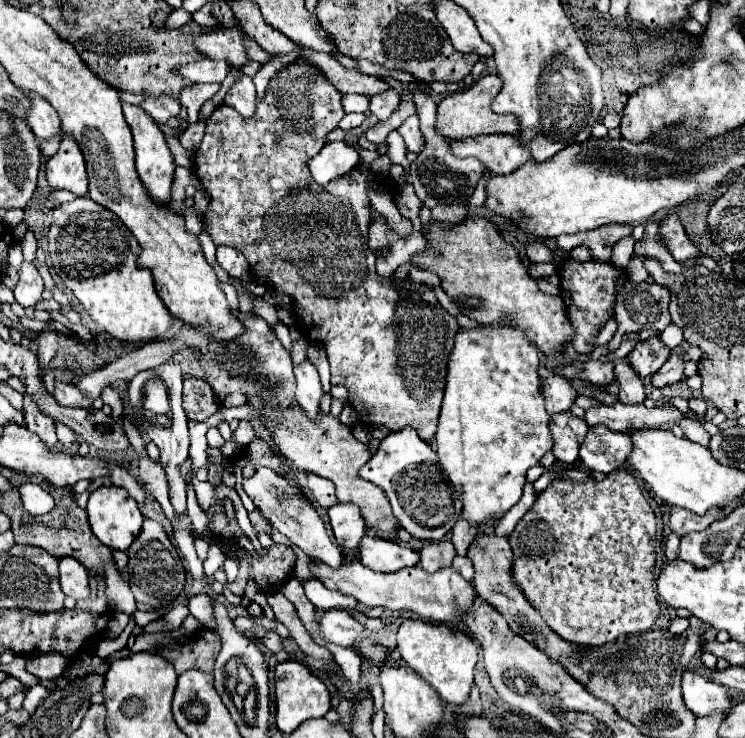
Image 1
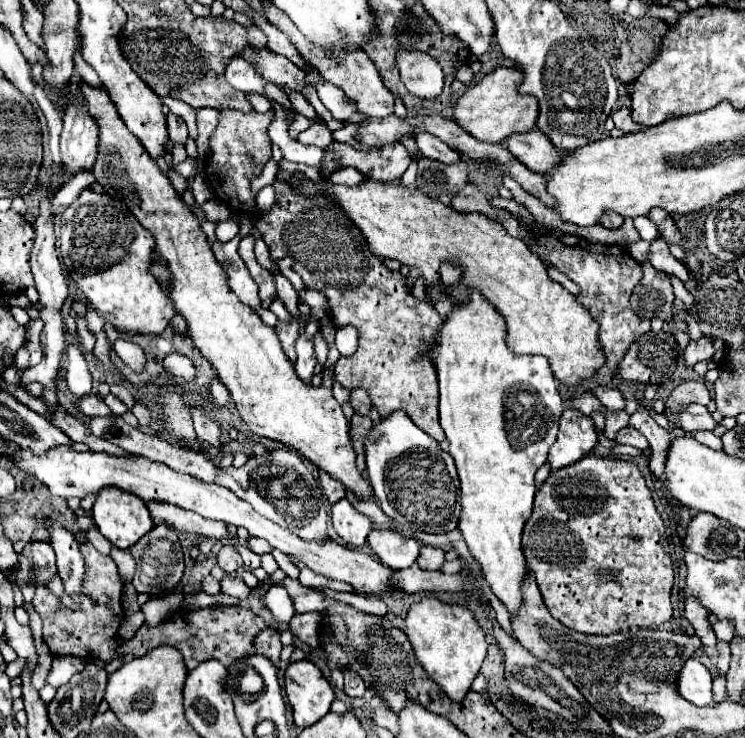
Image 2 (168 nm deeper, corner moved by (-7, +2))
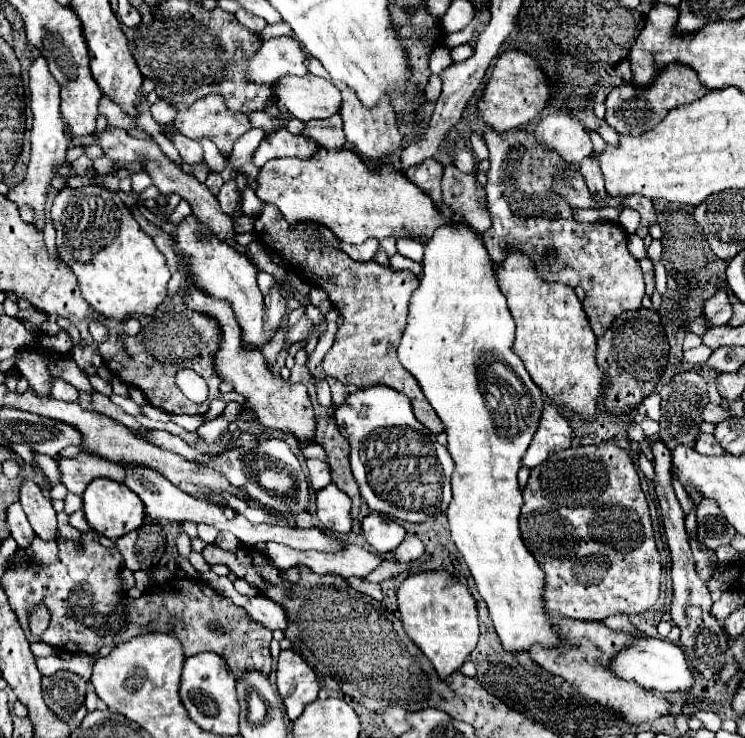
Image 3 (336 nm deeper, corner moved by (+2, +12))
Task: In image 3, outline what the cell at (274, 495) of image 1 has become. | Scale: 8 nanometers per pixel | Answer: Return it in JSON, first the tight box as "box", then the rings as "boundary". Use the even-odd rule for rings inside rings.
{"box":[145,430,309,514],"boundary":[[[153,430],[151,436],[145,436],[145,438],[149,442],[153,442],[155,446],[159,446],[159,448],[171,450],[171,452],[187,458],[187,460],[197,460],[197,462],[203,462],[203,464],[219,470],[221,474],[227,476],[227,480],[233,486],[247,488],[245,492],[249,492],[251,500],[259,502],[261,506],[271,508],[275,512],[293,512],[293,514],[297,514],[301,510],[307,510],[307,506],[309,506],[307,476],[305,476],[299,460],[295,458],[291,448],[283,440],[265,440],[265,442],[259,442],[259,444],[251,446],[251,448],[249,446],[237,446],[237,448],[227,450],[223,454],[211,456],[203,448],[189,446],[179,436],[173,436],[173,434],[165,432],[165,430]]]}

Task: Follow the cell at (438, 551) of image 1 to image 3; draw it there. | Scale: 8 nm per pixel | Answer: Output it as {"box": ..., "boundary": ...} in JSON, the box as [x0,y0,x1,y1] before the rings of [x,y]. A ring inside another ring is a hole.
{"box":[393,534,425,562],"boundary":[[[407,534],[405,540],[393,550],[393,558],[395,558],[397,562],[411,562],[411,560],[421,558],[423,552],[425,552],[423,542],[421,542],[417,536]]]}

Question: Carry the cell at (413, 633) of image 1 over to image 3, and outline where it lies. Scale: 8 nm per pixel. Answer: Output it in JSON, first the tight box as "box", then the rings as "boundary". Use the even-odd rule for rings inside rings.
{"box":[397,570,479,678],"boundary":[[[445,570],[411,574],[397,590],[397,608],[407,636],[423,650],[441,678],[459,670],[479,638],[477,604],[471,590]]]}

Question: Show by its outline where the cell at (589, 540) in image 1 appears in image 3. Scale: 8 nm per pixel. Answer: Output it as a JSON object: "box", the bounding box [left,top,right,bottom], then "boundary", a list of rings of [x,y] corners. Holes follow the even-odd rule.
{"box":[521,444,661,620],"boundary":[[[615,444],[575,446],[549,456],[531,470],[523,490],[521,536],[541,564],[547,582],[547,610],[575,620],[603,620],[611,614],[647,612],[659,596],[661,564],[645,494],[627,450]]]}

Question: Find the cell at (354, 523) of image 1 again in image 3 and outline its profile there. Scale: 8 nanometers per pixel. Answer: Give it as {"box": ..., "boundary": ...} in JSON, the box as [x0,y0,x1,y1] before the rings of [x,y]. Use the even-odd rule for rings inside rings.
{"box":[317,484,351,534],"boundary":[[[329,484],[317,492],[317,518],[333,534],[351,532],[351,500],[335,484]]]}

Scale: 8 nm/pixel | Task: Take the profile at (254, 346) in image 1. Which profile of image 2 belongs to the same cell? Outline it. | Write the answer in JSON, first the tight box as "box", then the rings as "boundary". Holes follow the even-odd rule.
{"box":[276,318,298,364],"boundary":[[[294,318],[294,324],[284,324],[284,322],[280,322],[280,324],[276,326],[276,334],[278,334],[280,342],[282,342],[284,354],[290,358],[292,364],[296,364],[296,362],[294,362],[294,360],[296,360],[294,342],[296,342],[296,338],[298,338],[298,324],[296,324],[296,318]]]}

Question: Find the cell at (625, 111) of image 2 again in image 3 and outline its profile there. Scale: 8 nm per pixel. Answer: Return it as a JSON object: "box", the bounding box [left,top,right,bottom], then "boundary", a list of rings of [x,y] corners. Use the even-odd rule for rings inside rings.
{"box":[605,62,713,136],"boundary":[[[671,62],[665,68],[661,68],[661,72],[653,78],[653,82],[649,86],[637,86],[633,84],[633,80],[623,80],[621,86],[615,86],[605,100],[607,106],[607,114],[605,114],[605,122],[615,128],[617,134],[625,136],[639,136],[649,132],[649,128],[657,126],[673,108],[679,106],[687,106],[703,96],[707,96],[709,92],[713,92],[711,88],[703,86],[699,82],[697,72],[681,62]]]}

